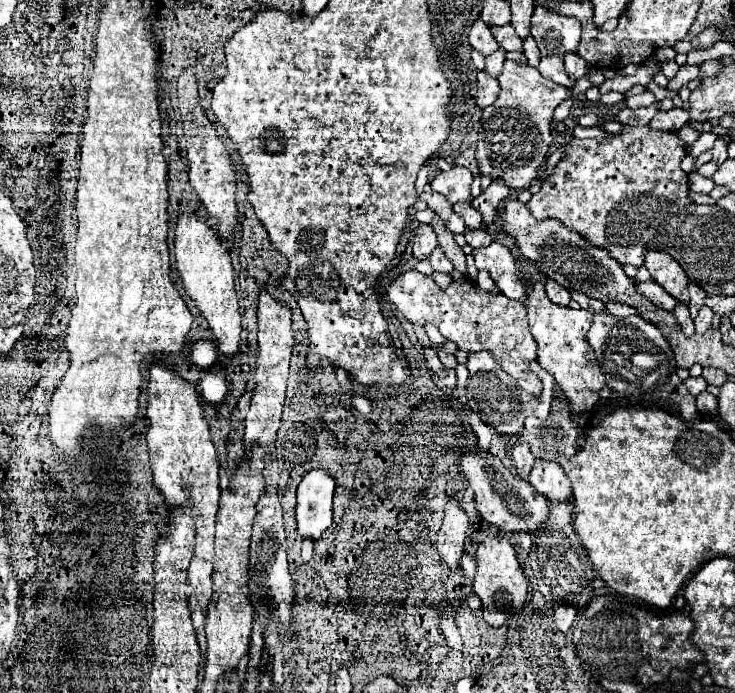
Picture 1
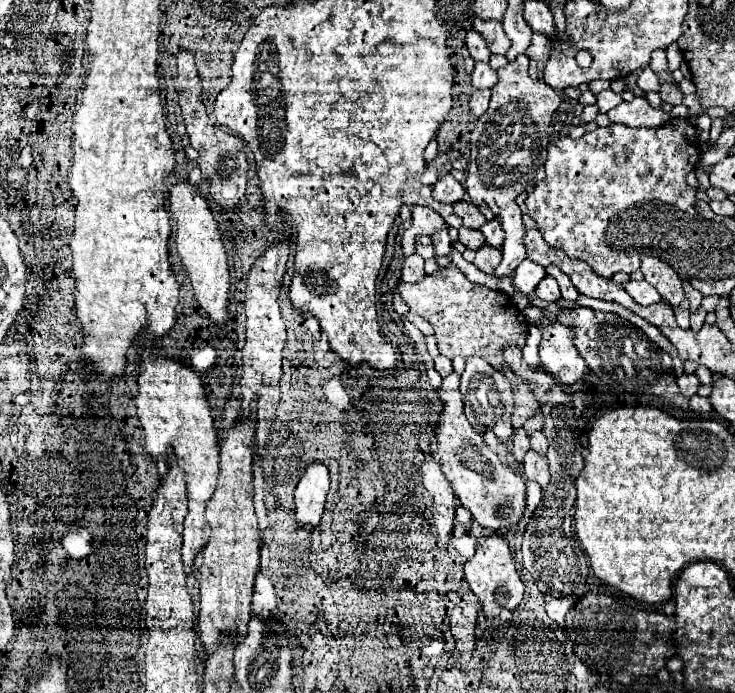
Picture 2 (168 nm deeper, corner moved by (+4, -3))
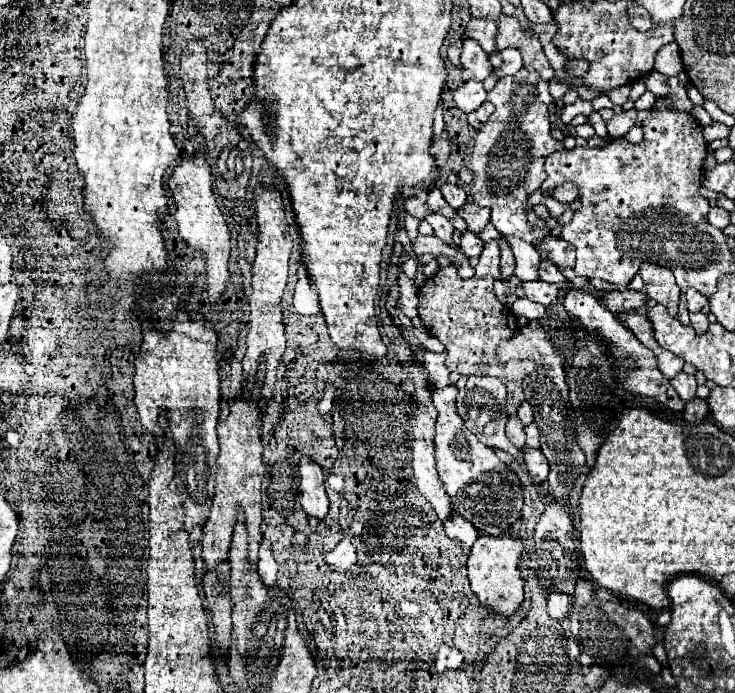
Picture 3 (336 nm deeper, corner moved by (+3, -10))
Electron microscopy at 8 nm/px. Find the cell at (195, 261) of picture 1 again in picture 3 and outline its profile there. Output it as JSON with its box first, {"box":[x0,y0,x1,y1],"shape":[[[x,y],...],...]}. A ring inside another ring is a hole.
{"box":[168,151,230,301],"shape":[[[196,151],[194,157],[182,159],[182,163],[174,169],[172,177],[168,179],[170,193],[176,203],[176,223],[178,233],[188,247],[202,253],[206,265],[206,281],[208,281],[208,299],[220,301],[222,293],[226,291],[226,283],[230,279],[228,273],[228,257],[230,257],[230,231],[226,227],[224,215],[218,209],[216,197],[212,188],[211,169],[202,151]]]}

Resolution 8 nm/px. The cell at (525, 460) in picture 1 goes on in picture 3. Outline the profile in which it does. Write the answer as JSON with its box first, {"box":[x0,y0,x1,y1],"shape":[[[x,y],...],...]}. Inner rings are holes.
{"box":[506,417,526,451],"shape":[[[510,417],[510,419],[508,419],[506,435],[508,435],[508,439],[510,439],[520,451],[524,451],[524,445],[526,445],[526,433],[524,433],[524,427],[522,427],[520,419],[516,419],[516,417]]]}

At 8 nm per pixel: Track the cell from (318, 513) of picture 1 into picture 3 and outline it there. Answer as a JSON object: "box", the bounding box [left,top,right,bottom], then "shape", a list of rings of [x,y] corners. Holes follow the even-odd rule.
{"box":[300,457,328,521],"shape":[[[310,457],[300,461],[300,503],[308,517],[322,521],[328,513],[328,497],[324,491],[324,473],[318,463]]]}

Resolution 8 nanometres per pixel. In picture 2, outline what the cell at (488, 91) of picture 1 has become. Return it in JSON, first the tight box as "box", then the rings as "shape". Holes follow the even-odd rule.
{"box":[469,90,491,116],"shape":[[[473,90],[471,98],[469,98],[471,112],[475,116],[481,116],[489,108],[489,98],[491,98],[491,92],[489,90]]]}

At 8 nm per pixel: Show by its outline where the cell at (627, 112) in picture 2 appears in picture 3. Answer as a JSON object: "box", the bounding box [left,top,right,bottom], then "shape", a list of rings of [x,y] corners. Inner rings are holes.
{"box":[608,109,636,137],"shape":[[[636,109],[622,111],[608,121],[608,133],[610,137],[624,137],[634,125],[636,125]]]}

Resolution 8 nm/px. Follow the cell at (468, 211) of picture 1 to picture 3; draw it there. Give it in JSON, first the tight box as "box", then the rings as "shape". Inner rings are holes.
{"box":[458,203,490,233],"shape":[[[466,203],[458,209],[458,215],[468,223],[468,229],[472,233],[480,233],[486,223],[490,221],[490,209],[486,207],[478,207],[476,203]]]}

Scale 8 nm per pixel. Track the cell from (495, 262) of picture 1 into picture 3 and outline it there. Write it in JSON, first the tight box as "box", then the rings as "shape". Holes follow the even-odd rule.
{"box":[474,241,500,279],"shape":[[[490,241],[484,245],[484,251],[480,255],[480,263],[474,271],[476,271],[476,277],[490,275],[494,279],[500,279],[500,251],[498,251],[496,241]]]}

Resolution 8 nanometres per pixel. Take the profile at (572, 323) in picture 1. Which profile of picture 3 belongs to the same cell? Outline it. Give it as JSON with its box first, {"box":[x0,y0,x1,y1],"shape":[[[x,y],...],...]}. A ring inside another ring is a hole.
{"box":[508,239,540,283],"shape":[[[508,239],[508,243],[512,245],[514,257],[516,257],[516,271],[514,271],[514,275],[518,279],[522,279],[522,283],[540,279],[538,277],[540,257],[534,251],[534,247],[530,243],[526,243],[526,241],[520,241],[520,239]]]}

